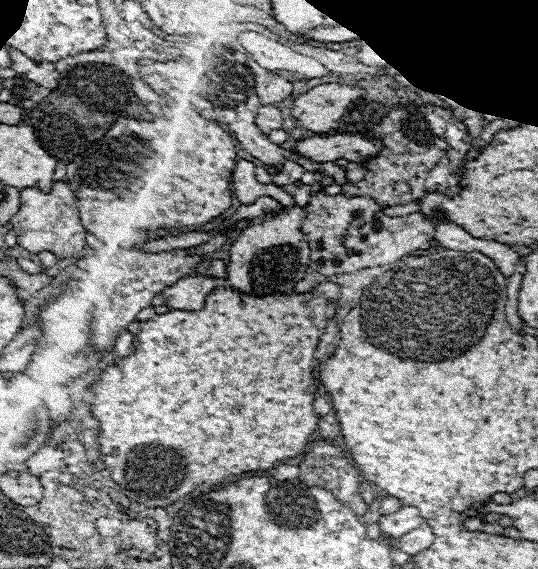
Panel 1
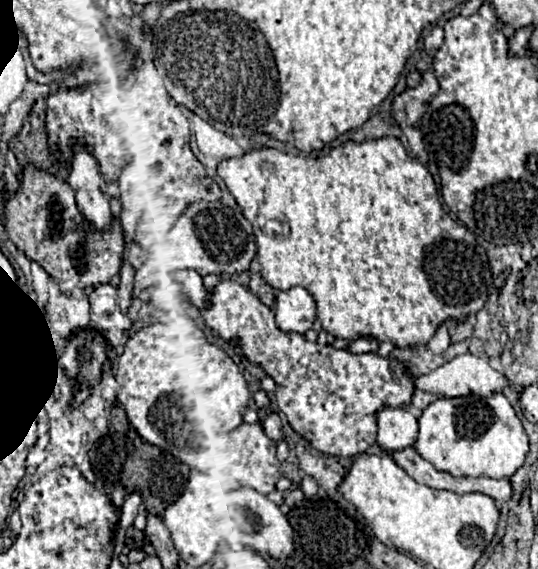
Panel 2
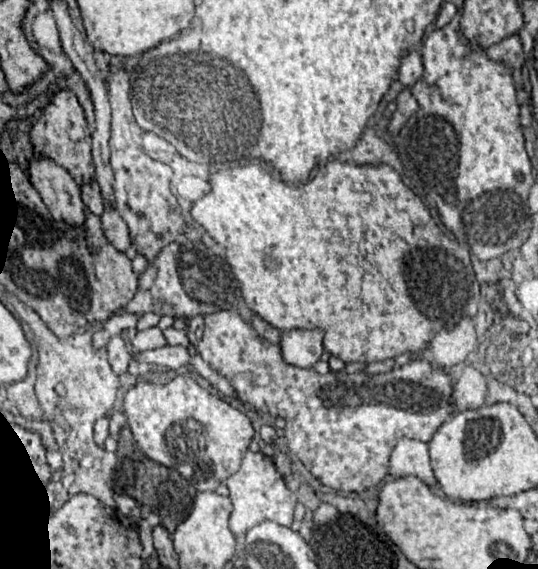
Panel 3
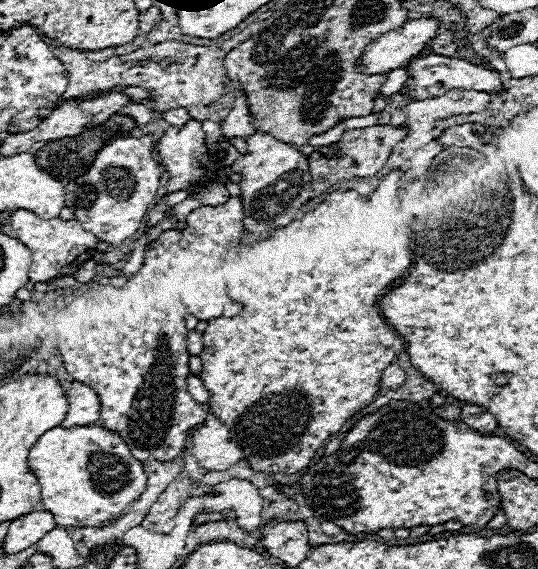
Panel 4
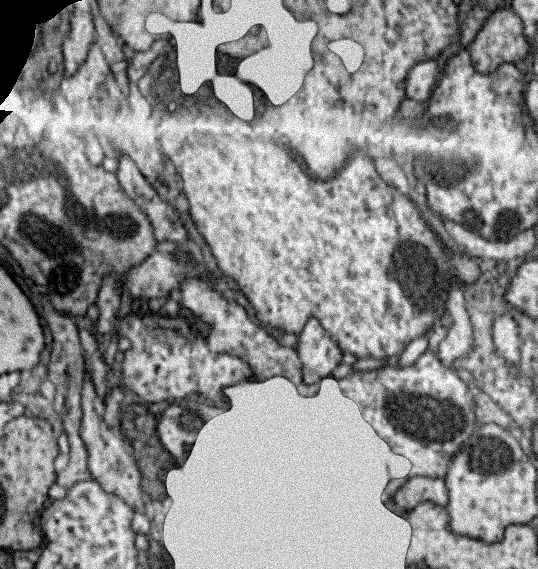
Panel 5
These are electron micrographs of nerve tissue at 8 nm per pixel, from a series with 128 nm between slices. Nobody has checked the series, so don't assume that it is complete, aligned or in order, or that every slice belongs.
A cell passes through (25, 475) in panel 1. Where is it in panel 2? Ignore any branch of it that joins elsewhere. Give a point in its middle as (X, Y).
(535, 401)

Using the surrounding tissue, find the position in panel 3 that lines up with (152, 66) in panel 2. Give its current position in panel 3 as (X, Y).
(129, 112)

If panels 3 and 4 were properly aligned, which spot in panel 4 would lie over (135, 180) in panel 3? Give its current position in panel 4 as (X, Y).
(374, 143)

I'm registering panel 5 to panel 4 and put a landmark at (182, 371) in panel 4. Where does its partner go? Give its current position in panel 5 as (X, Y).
(380, 381)

